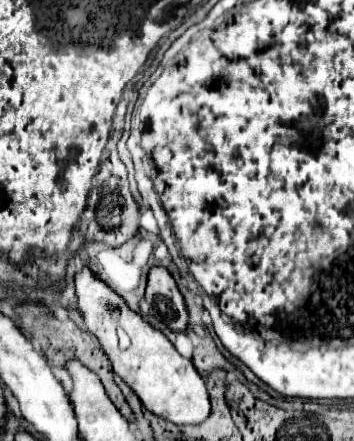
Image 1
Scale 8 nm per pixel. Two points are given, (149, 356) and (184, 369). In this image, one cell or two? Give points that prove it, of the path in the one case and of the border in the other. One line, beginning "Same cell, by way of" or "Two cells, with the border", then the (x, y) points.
Same cell, by way of (168, 363)

